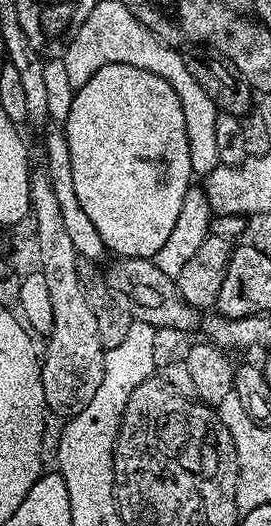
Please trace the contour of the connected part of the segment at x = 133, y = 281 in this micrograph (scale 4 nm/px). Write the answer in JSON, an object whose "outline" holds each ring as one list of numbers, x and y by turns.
{"outline":[[117,258,116,263,109,265,103,272,104,279,124,299,132,305,133,320,146,322,157,329,163,327,173,327,176,331,188,331,196,323,198,312,195,307,191,307,176,287,173,276,162,273,158,265,152,259,125,259]]}

